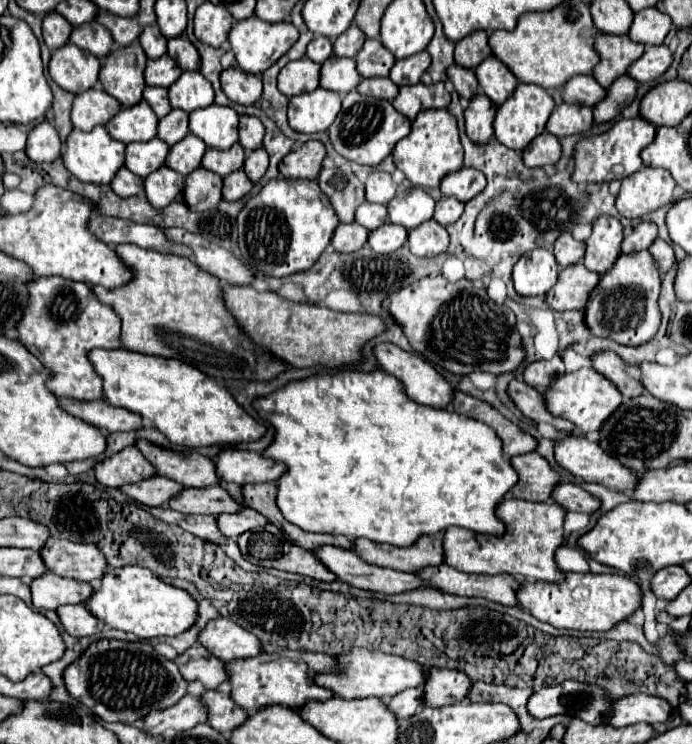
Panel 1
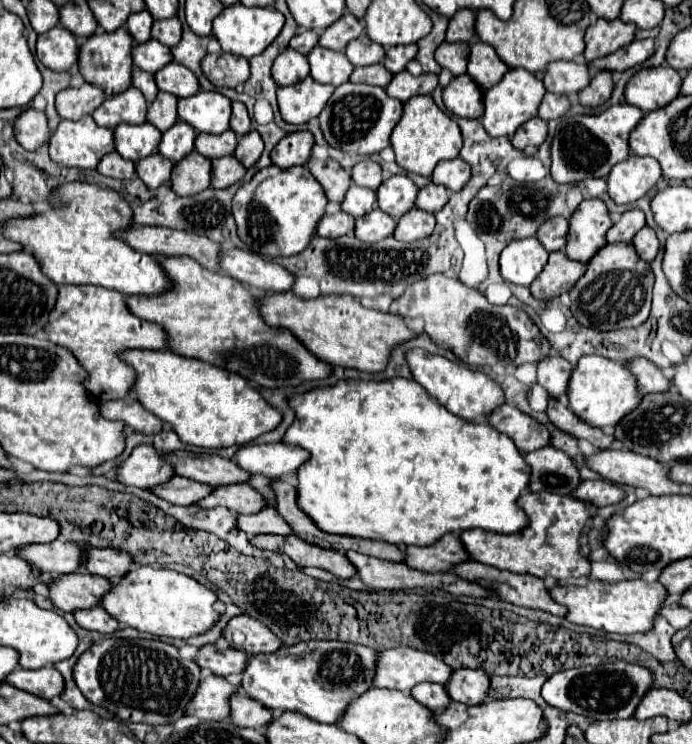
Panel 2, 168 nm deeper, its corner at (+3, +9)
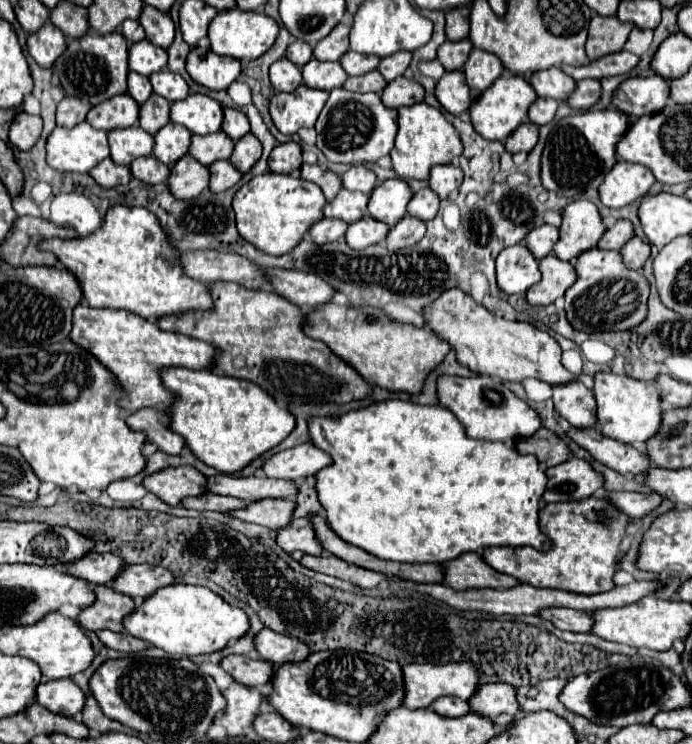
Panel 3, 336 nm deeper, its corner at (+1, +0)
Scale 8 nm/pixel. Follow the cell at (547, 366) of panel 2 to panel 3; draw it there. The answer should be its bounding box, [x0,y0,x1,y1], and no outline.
[554,382,596,428]

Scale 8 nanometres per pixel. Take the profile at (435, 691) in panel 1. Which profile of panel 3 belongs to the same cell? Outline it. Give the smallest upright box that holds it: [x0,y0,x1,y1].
[468,684,522,728]

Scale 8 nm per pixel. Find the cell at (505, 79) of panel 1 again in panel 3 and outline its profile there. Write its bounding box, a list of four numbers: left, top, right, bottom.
[464,48,504,92]

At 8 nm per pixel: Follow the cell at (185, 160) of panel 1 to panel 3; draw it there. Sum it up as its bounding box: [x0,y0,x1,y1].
[154,122,190,166]

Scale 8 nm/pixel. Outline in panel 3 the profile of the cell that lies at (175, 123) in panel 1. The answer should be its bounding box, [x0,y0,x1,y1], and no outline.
[140,94,170,134]

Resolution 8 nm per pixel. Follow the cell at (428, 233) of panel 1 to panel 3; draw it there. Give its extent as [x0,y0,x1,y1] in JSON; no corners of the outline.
[386,216,426,250]

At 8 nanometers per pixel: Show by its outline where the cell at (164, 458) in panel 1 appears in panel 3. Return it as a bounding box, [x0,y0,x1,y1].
[208,474,298,502]

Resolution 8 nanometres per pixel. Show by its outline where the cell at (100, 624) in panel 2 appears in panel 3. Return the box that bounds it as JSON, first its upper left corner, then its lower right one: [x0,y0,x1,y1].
[98,630,148,654]

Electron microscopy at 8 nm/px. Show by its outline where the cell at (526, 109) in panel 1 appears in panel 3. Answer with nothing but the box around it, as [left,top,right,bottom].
[468,76,536,142]

